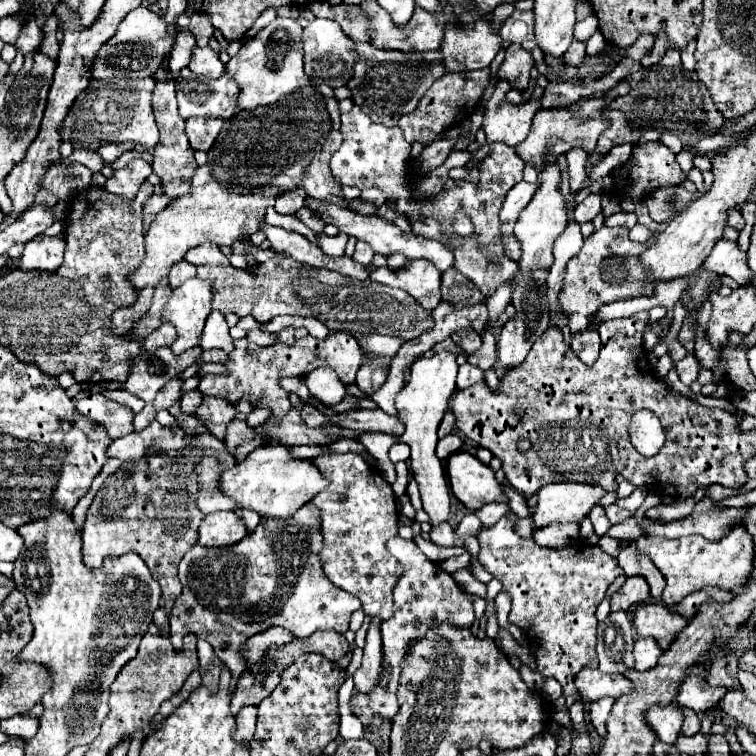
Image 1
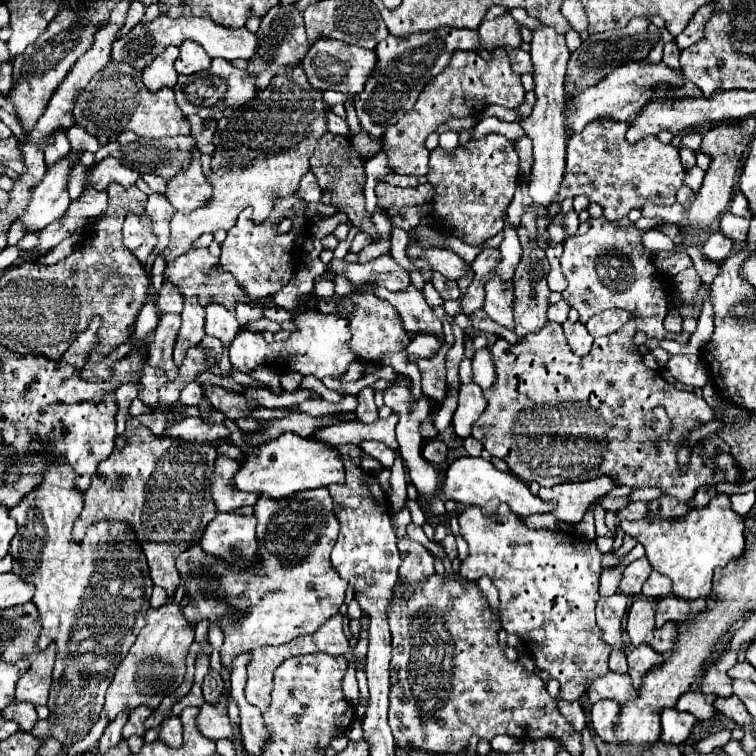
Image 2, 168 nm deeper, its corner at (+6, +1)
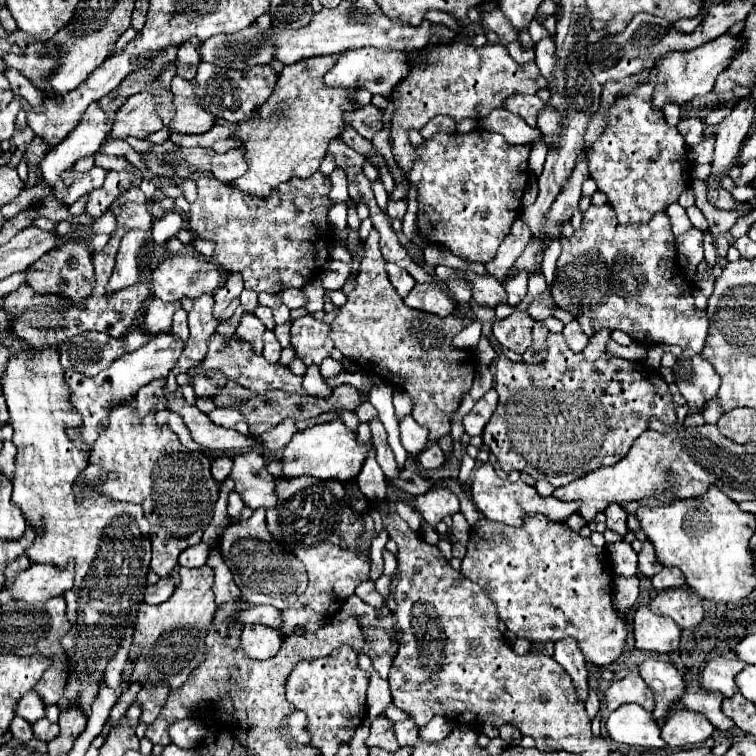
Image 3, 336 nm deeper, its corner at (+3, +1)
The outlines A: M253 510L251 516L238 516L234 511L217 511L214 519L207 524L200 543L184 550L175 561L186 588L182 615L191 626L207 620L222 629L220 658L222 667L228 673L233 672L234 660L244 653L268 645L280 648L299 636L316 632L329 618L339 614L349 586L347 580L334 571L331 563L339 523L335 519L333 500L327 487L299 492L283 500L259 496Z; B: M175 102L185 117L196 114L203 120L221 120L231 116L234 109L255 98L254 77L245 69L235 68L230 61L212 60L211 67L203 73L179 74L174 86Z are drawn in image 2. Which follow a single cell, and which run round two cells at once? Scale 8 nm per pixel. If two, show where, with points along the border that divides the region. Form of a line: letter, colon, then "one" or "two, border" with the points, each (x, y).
A: two, border (253, 514), (257, 550), (256, 561), (249, 567), (229, 564), (198, 545)
B: one

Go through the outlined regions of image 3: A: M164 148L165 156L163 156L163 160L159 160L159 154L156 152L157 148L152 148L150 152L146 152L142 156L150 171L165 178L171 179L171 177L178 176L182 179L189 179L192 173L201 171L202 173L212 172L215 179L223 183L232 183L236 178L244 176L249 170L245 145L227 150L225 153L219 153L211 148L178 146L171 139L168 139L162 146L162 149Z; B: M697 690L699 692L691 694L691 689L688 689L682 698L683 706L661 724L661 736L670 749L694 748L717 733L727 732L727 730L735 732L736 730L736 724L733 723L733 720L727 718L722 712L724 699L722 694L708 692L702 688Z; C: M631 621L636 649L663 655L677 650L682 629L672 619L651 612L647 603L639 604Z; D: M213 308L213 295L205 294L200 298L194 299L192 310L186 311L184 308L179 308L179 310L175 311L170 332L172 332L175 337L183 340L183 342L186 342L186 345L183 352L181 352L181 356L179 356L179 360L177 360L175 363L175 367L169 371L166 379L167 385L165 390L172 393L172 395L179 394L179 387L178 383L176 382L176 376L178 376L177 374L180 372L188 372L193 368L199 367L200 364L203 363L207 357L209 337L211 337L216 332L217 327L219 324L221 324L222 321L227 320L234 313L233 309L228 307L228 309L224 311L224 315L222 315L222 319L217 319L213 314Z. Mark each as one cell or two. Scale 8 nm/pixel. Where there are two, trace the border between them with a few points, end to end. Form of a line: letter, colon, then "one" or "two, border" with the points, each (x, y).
A: one
B: two, border (682, 706), (691, 711), (701, 713), (717, 732)
C: one
D: two, border (188, 311), (187, 326), (189, 334), (186, 342)

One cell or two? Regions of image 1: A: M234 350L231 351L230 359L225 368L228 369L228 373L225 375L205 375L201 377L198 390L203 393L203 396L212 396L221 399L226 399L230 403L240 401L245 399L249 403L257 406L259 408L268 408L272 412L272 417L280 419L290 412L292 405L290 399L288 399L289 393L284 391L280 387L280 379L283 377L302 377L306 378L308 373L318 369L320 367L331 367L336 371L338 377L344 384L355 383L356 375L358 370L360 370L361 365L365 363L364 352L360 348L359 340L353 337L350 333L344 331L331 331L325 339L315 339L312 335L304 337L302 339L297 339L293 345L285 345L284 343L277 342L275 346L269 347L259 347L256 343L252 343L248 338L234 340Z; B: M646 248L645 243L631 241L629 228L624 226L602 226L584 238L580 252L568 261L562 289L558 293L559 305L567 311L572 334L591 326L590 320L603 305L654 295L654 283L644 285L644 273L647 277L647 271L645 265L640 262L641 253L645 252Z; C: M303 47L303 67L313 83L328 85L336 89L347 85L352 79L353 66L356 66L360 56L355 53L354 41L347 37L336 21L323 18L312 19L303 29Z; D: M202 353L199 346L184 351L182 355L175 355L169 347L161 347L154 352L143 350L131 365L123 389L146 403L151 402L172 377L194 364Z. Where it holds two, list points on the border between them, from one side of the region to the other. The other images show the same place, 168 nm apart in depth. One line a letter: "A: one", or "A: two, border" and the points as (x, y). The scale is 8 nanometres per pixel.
A: one
B: one
C: one
D: one

